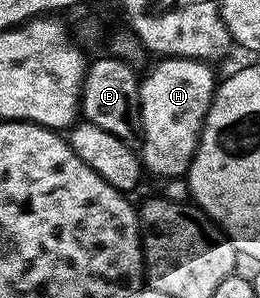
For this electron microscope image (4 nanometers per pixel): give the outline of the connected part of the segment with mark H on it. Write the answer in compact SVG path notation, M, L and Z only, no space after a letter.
M164 57L139 84L143 141L140 158L145 172L162 181L183 178L190 169L202 126L217 88L213 67L205 60Z

